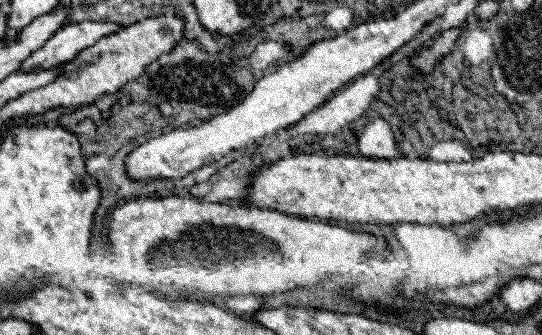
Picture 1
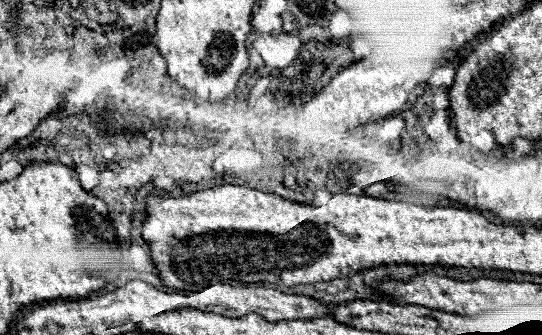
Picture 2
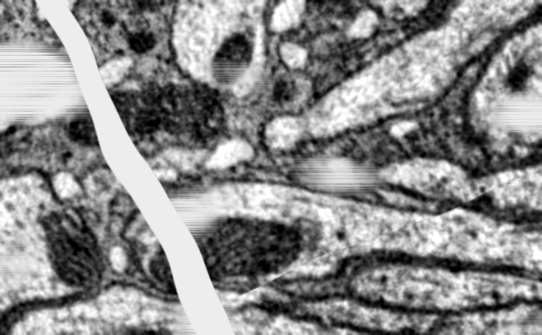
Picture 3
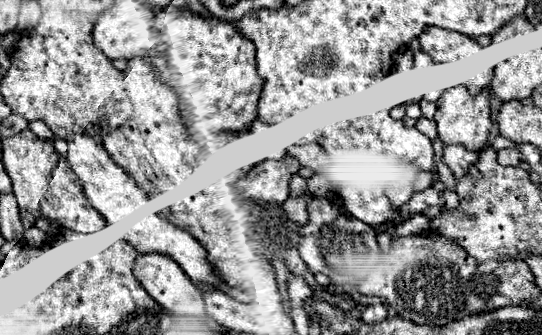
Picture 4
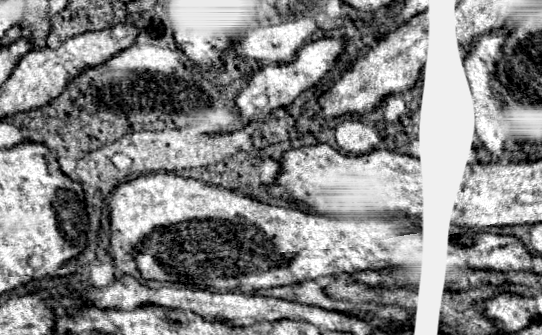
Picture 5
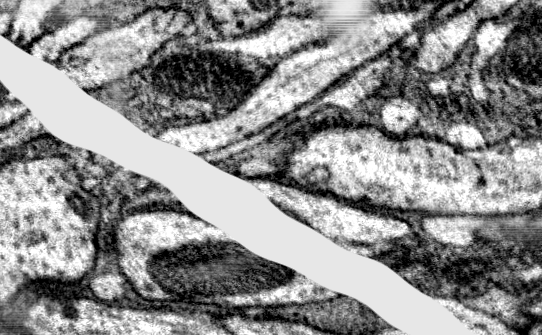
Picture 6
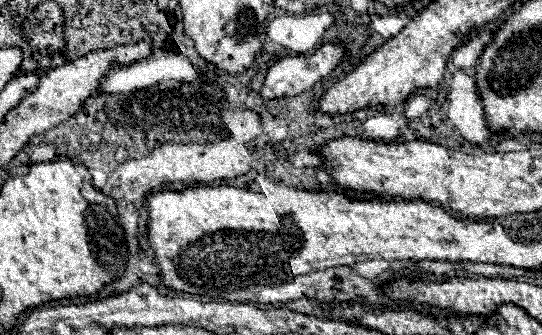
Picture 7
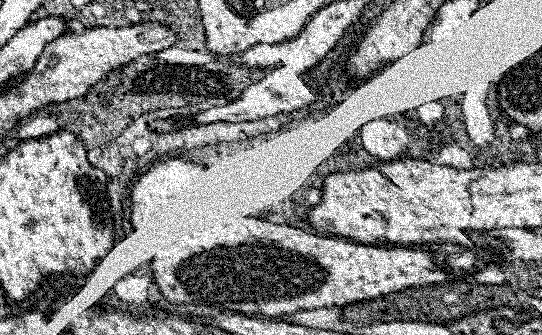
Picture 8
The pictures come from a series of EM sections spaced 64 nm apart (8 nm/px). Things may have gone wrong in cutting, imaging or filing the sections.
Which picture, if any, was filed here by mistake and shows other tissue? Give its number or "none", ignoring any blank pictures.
4

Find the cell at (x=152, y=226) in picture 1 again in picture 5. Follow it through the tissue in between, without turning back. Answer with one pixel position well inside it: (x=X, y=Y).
(x=164, y=230)

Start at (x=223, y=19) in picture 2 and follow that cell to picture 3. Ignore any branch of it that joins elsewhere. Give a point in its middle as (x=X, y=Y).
(x=219, y=29)

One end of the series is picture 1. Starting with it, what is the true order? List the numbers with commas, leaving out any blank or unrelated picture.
1, 6, 8, 5, 7, 2, 3

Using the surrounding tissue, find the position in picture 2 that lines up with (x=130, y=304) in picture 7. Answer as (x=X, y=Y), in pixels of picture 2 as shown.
(x=120, y=302)

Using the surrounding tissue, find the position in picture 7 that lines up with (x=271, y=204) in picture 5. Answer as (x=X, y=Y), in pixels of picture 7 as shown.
(x=300, y=194)

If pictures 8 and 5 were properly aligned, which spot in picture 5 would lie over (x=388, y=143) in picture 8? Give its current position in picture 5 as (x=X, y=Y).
(x=359, y=141)

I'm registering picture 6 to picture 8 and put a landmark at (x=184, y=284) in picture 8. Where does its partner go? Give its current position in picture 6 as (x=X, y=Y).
(x=160, y=278)

